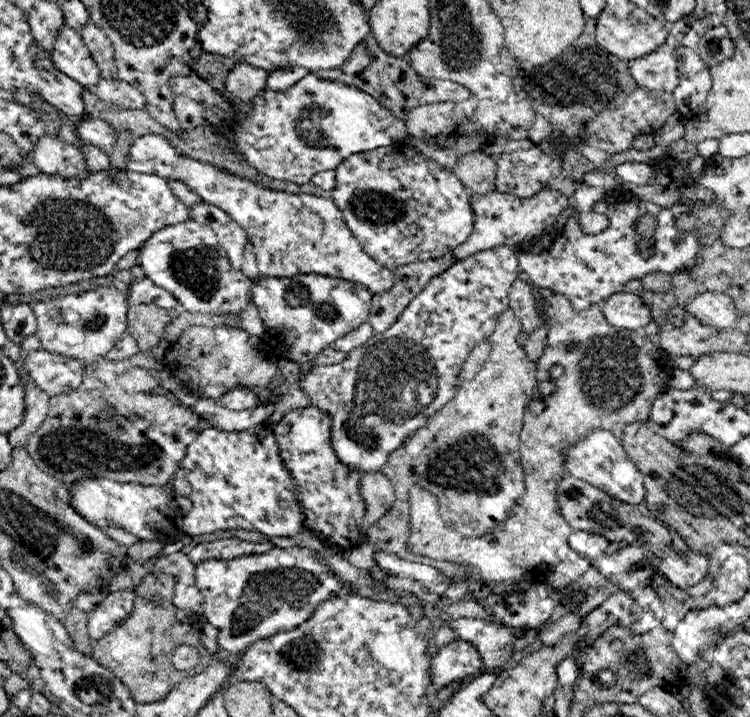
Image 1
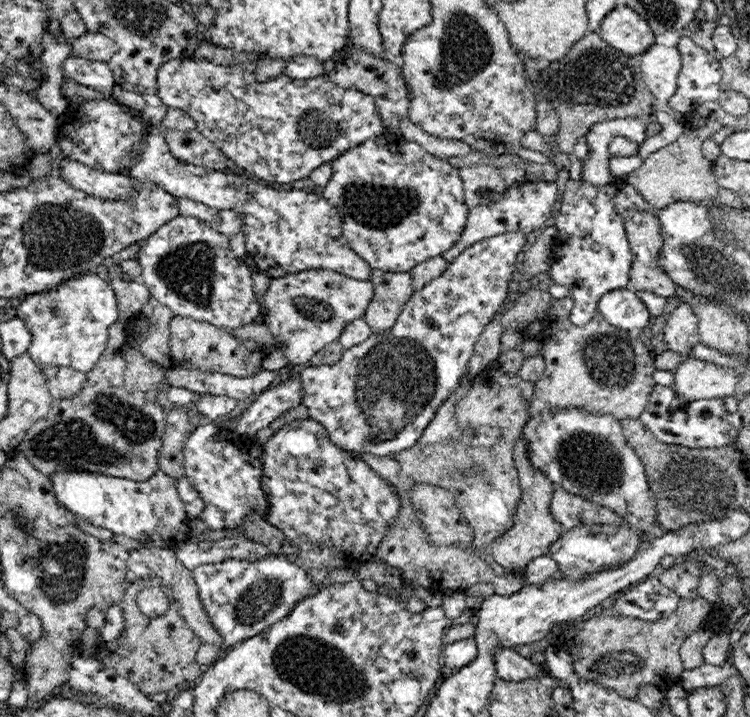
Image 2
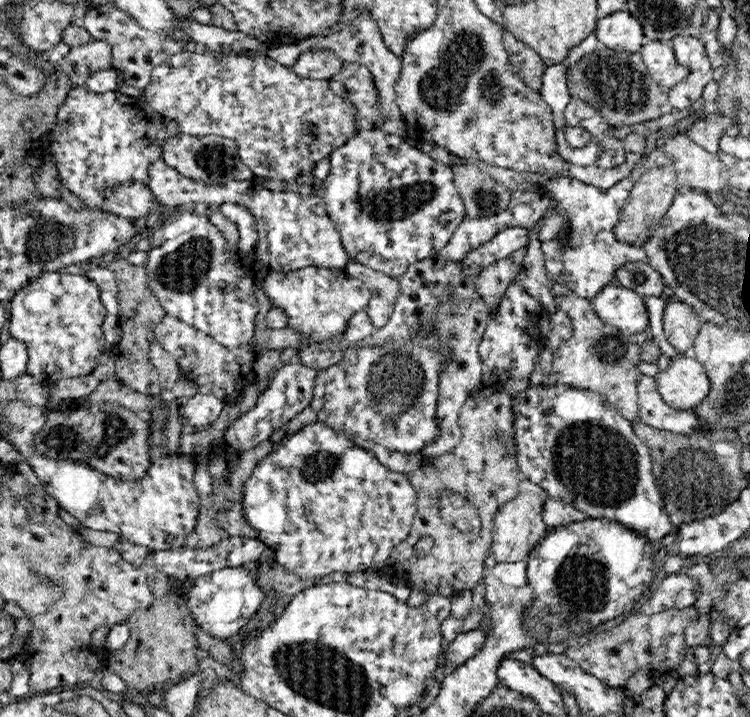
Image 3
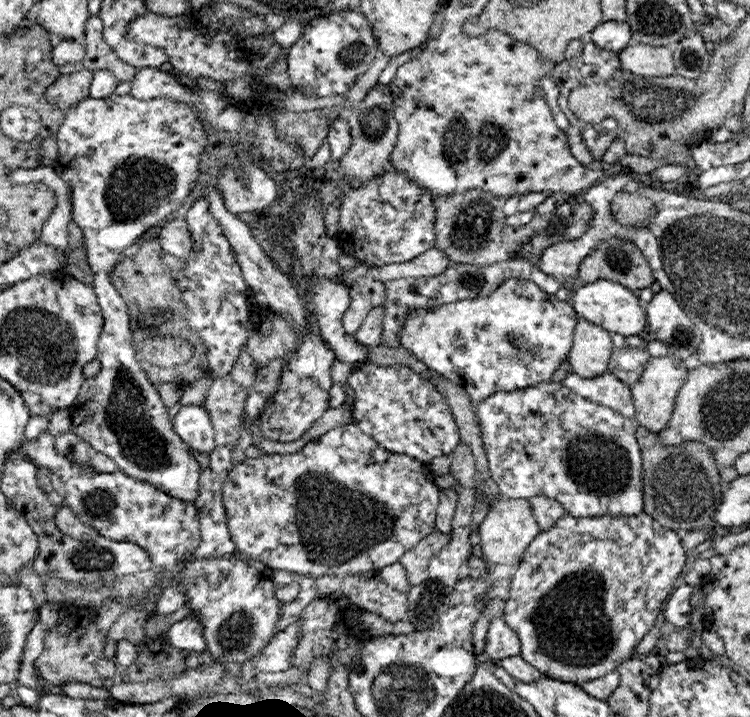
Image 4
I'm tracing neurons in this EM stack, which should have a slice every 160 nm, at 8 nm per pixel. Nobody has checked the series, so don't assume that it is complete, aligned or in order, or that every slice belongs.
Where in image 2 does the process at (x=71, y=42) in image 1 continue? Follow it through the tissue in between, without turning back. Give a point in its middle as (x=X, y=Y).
(x=98, y=75)

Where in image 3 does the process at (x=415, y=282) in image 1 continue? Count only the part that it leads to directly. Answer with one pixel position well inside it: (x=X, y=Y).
(x=385, y=289)

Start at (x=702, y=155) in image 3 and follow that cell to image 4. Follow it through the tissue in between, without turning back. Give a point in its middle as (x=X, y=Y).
(x=630, y=211)

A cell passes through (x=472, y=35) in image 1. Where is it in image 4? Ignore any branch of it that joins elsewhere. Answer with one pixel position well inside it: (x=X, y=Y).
(x=473, y=114)

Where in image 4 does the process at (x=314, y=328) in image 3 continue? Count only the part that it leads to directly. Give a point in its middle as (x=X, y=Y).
(x=331, y=300)

